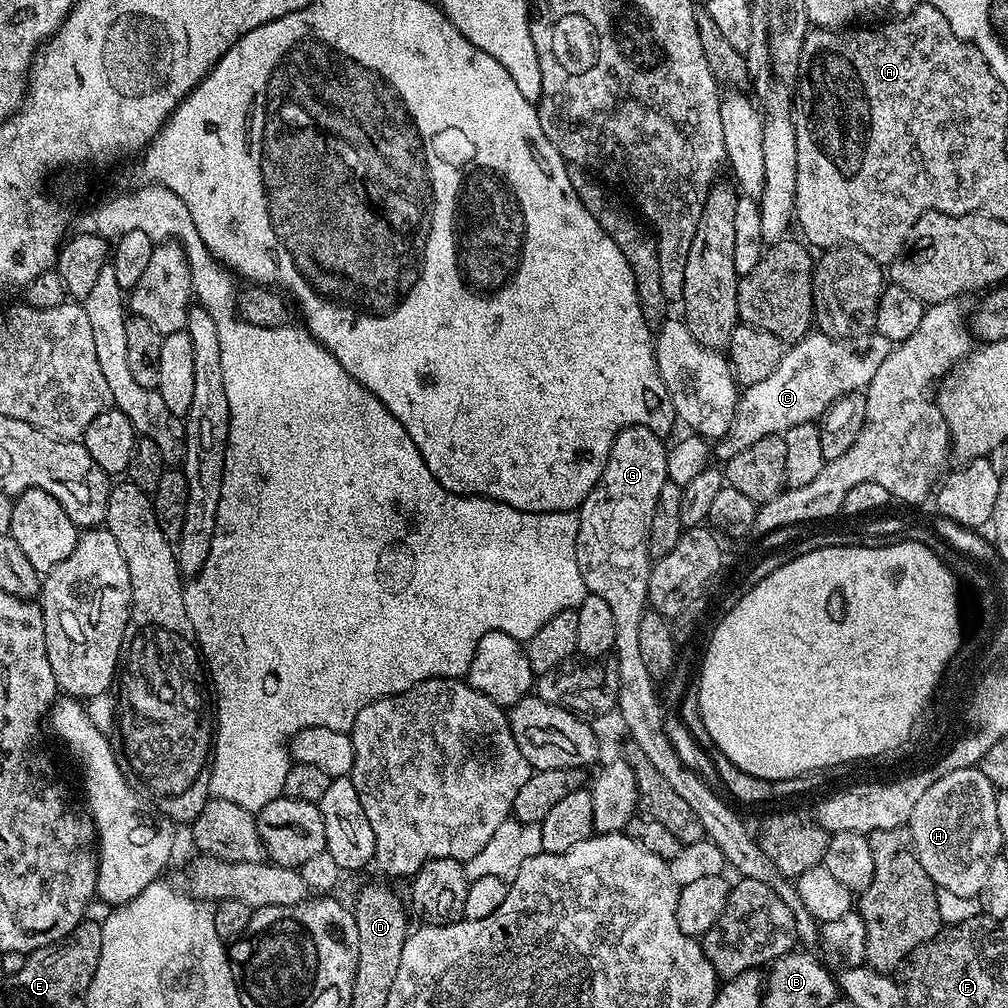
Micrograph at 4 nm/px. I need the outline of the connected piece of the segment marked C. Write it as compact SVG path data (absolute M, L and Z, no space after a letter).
M819 330L813 331L803 340L799 340L797 344L791 345L785 351L782 362L778 362L778 370L774 370L774 374L770 374L770 378L749 388L744 388L739 393L736 411L730 417L728 431L719 437L717 444L720 445L714 448L715 455L717 452L721 456L721 461L727 462L730 458L734 458L734 454L746 450L746 446L754 446L754 442L758 442L758 438L783 434L786 430L790 430L790 426L819 421L820 417L824 415L824 411L838 397L844 396L847 392L861 391L867 380L872 377L872 371L880 365L881 357L875 356L872 352L863 356L862 353L855 352L852 348L855 347L842 346L841 341L825 336Z

